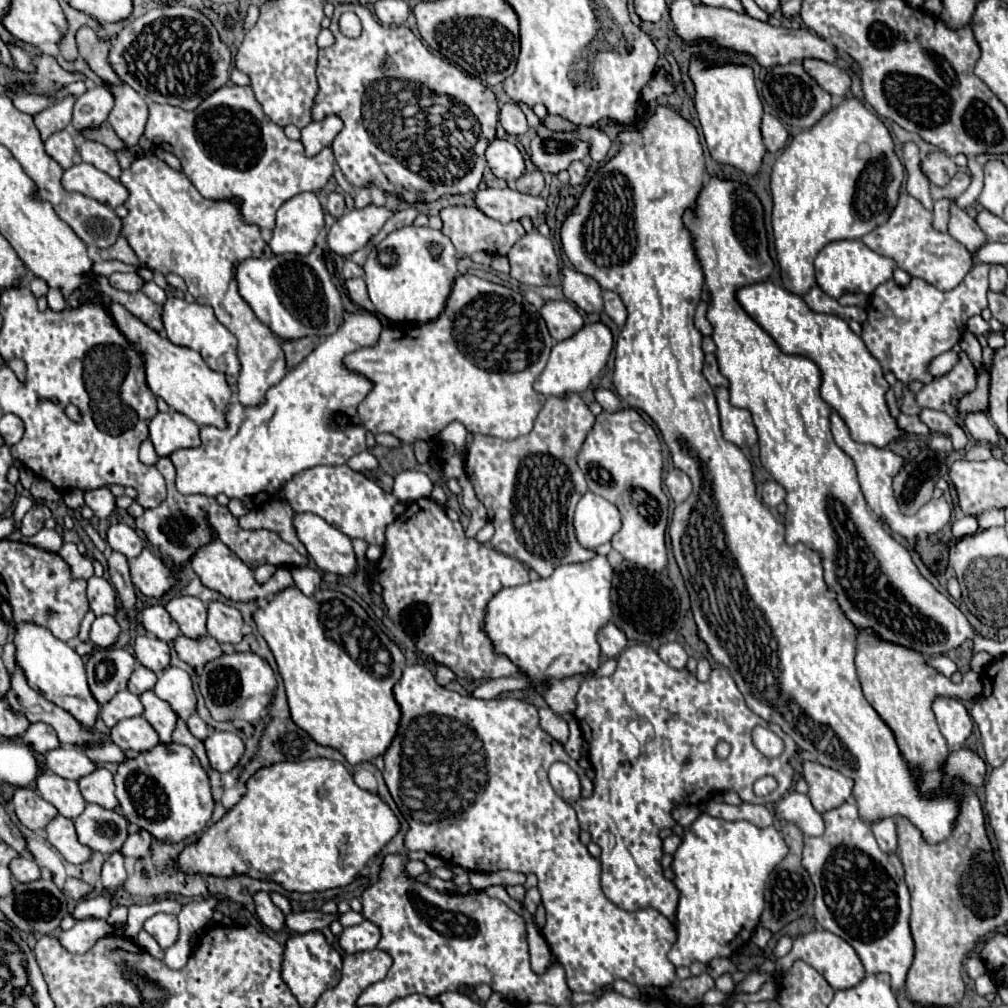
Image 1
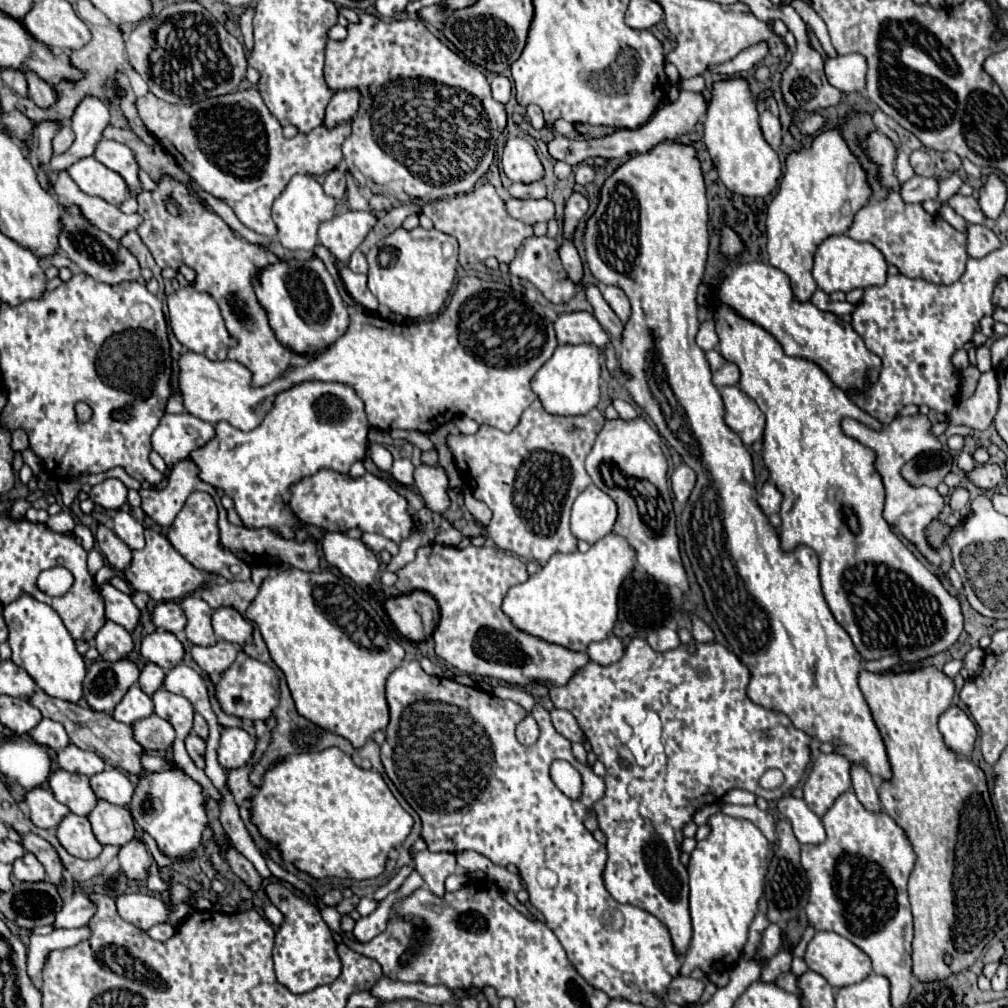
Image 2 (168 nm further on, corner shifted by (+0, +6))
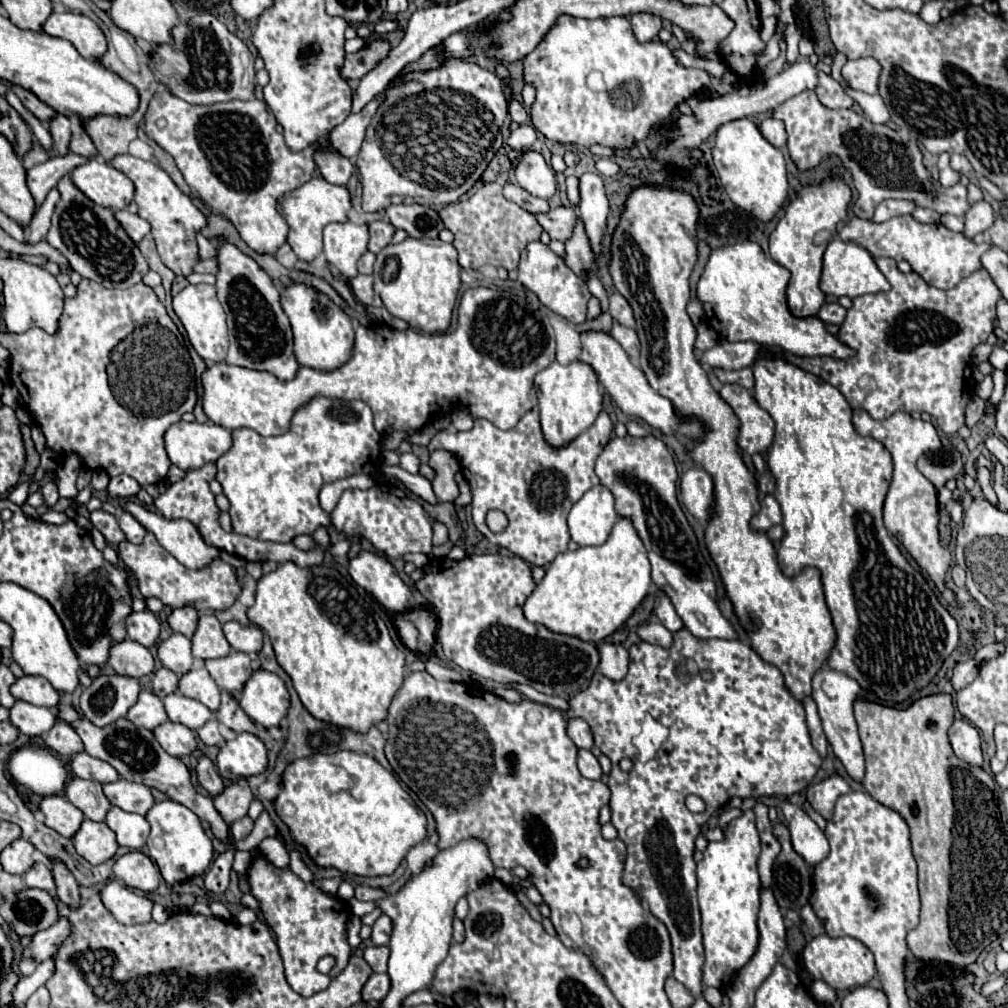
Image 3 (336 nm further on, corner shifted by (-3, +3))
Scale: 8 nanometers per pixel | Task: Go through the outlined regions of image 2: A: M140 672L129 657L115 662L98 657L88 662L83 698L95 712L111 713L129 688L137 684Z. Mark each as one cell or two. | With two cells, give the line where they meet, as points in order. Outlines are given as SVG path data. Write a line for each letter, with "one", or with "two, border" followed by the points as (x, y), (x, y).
A: one

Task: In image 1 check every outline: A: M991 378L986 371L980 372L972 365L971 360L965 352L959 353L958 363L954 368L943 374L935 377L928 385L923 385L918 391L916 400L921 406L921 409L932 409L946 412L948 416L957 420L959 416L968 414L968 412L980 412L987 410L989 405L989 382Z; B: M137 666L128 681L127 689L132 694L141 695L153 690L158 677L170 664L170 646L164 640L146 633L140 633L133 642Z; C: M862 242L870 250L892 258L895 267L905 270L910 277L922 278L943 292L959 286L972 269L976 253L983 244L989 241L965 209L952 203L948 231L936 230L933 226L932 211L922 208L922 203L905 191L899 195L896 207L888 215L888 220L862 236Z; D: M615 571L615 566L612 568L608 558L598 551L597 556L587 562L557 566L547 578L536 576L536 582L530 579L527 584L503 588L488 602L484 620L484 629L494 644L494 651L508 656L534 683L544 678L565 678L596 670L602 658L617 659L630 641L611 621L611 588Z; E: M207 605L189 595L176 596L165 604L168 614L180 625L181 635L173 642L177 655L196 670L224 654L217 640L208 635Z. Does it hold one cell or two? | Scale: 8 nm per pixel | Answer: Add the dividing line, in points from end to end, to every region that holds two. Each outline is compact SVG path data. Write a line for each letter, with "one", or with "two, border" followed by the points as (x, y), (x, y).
A: two, border (977, 370), (975, 385), (956, 403), (960, 415)
B: two, border (137, 663), (145, 665), (157, 677)
C: two, border (948, 231), (962, 245), (975, 260)
D: two, border (610, 622), (604, 625), (596, 634), (602, 657)
E: two, border (181, 635), (186, 635), (193, 639), (199, 639), (207, 635)

